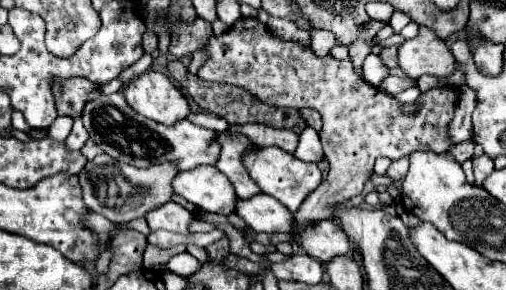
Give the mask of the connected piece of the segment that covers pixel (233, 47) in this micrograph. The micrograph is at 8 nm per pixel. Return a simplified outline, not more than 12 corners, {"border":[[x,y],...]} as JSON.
{"border":[[240,19],[200,79],[322,115],[330,173],[294,213],[300,231],[360,195],[376,157],[442,153],[456,89],[420,111]]}

